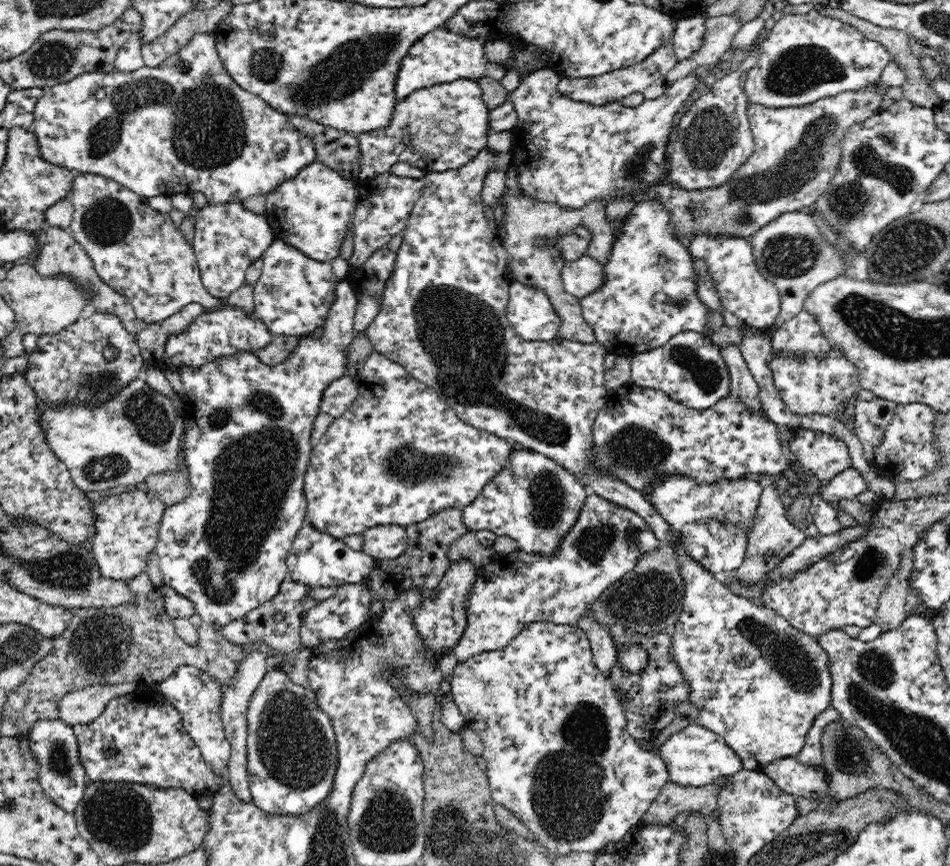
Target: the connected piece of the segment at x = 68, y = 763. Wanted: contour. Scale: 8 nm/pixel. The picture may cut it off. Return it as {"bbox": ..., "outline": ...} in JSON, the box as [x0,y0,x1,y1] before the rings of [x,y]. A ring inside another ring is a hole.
{"bbox":[26,719,88,813],"outline":[[[62,719],[37,720],[26,735],[31,753],[37,760],[38,783],[43,794],[52,798],[52,801],[65,812],[74,813],[80,800],[86,792],[88,779],[78,753],[78,741],[74,729]]]}

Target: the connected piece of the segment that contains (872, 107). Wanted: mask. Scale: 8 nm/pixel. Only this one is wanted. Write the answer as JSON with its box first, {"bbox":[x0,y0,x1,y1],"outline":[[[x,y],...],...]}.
{"bbox":[643,81,888,243],"outline":[[[879,81],[866,89],[820,98],[804,106],[768,108],[749,103],[747,113],[755,142],[754,153],[728,182],[707,189],[688,190],[666,181],[648,188],[643,197],[650,196],[662,204],[670,215],[673,232],[686,243],[696,234],[721,234],[750,240],[780,214],[806,211],[814,206],[837,171],[841,138],[852,125],[880,111],[880,102],[888,88],[879,85]]]}

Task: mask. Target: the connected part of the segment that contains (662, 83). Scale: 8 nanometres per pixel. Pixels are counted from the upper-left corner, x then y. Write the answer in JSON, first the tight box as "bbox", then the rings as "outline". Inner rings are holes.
{"bbox":[643,14,742,99],"outline":[[[735,14],[708,17],[705,20],[706,32],[703,36],[702,46],[691,57],[678,61],[672,70],[669,70],[662,78],[656,79],[652,86],[643,95],[646,99],[654,99],[662,96],[670,86],[688,73],[698,68],[707,68],[714,63],[730,48],[734,35],[740,30],[742,22]]]}

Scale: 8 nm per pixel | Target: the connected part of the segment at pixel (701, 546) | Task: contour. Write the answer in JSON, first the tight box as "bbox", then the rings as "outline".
{"bbox":[645,476,763,577],"outline":[[[666,476],[645,494],[658,513],[670,523],[670,531],[682,539],[688,555],[717,577],[731,575],[742,566],[747,547],[747,530],[754,518],[763,483],[746,477],[720,479],[698,484],[685,476]]]}

